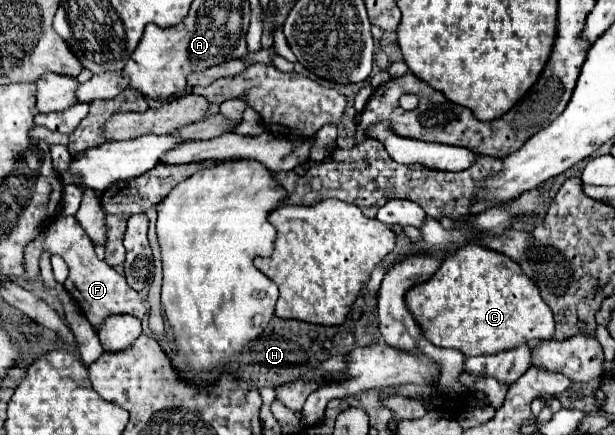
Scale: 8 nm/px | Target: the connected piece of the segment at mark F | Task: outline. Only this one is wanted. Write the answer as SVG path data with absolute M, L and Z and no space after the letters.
M58 216L46 232L42 232L36 240L32 240L26 250L24 250L24 278L34 282L40 276L40 256L42 252L56 254L68 264L68 278L64 282L64 288L72 294L72 298L78 302L80 310L88 318L94 330L98 330L106 318L118 316L118 314L132 314L136 318L146 316L146 306L144 300L136 290L132 290L124 276L116 272L112 266L108 266L104 260L98 260L94 254L94 244L88 238L88 234L82 230L80 222L74 216Z

